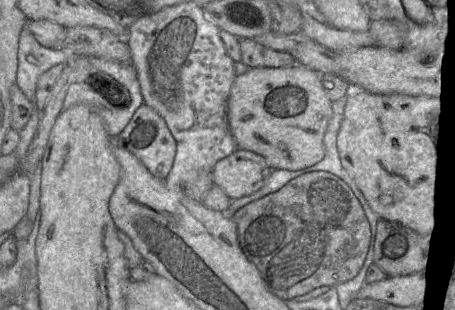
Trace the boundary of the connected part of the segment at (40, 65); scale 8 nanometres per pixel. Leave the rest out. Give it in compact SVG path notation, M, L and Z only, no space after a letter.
M28 27L19 38L16 84L26 97L35 103L38 78L58 64L67 64L74 56L63 49L42 46Z

